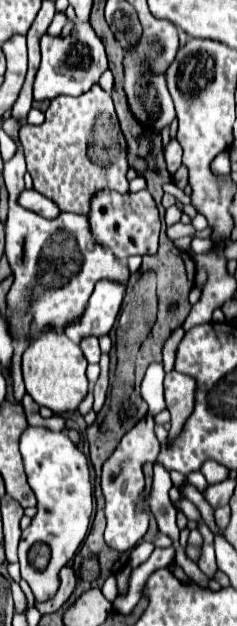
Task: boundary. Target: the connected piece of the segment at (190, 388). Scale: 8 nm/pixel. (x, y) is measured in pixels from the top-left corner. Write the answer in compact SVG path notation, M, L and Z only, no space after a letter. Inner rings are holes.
M169 371L165 375L165 403L171 413L171 431L168 438L175 440L183 421L191 415L193 403L195 403L195 381L189 375L183 375L179 371Z

